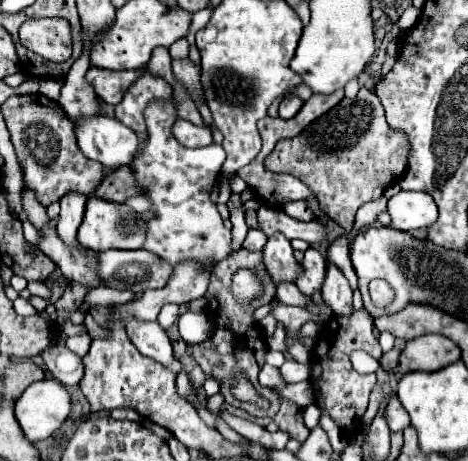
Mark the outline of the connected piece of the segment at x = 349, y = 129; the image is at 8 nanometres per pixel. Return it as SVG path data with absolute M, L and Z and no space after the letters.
M366 87L354 99L344 97L328 113L312 121L300 135L282 139L266 157L266 169L298 177L318 199L320 209L346 231L354 225L356 211L400 181L406 171L410 141L406 133L386 123L378 95Z

